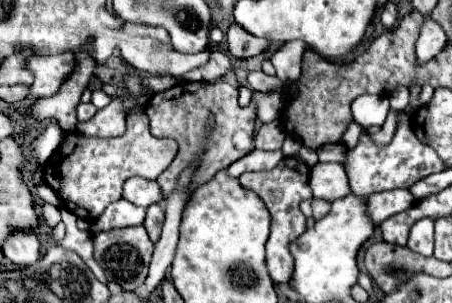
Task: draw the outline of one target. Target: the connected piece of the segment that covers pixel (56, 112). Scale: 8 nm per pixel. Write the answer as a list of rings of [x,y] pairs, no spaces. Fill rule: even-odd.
[[[77,53],[77,69],[73,71],[73,75],[61,85],[57,95],[39,99],[31,107],[29,117],[35,121],[55,118],[62,130],[75,131],[78,123],[77,105],[79,105],[81,93],[85,91],[85,87],[93,75],[93,69],[95,69],[93,57],[89,57],[87,53]]]

